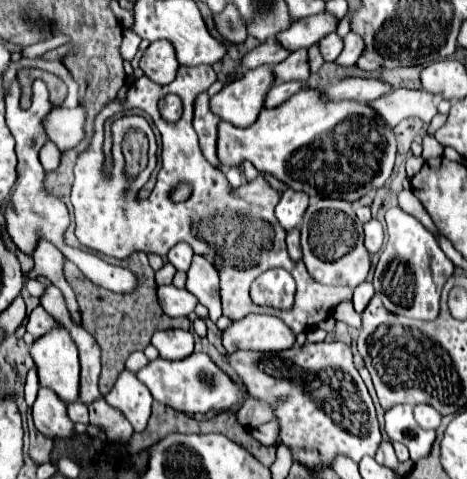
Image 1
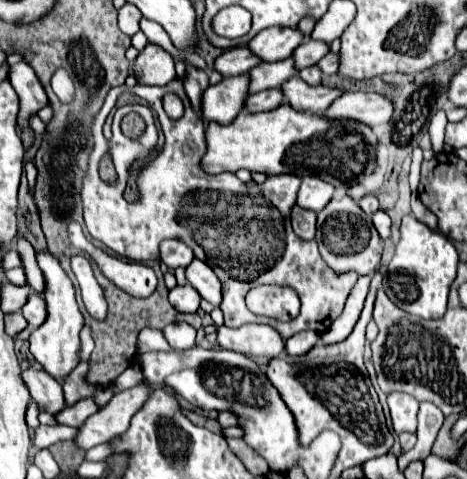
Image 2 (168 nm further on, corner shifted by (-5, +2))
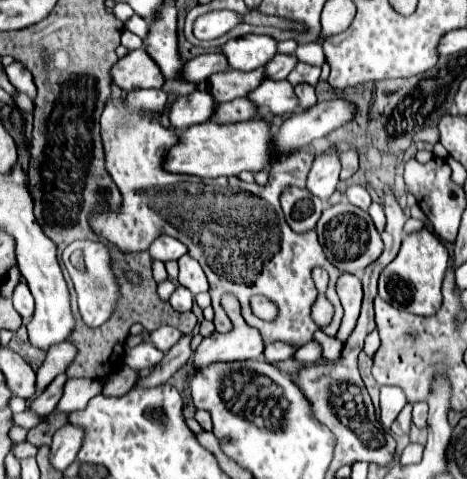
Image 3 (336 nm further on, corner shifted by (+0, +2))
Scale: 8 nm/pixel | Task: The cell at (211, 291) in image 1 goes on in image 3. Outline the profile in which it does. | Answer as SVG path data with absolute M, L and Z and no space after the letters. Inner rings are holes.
M183 255L179 259L179 283L183 287L189 287L189 291L193 295L209 291L209 281L207 281L201 265L189 255Z

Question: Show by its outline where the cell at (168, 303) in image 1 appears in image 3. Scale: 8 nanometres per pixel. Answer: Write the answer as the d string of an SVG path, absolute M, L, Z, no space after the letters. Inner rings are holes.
M179 285L173 295L169 297L169 305L175 309L175 311L191 311L191 305L193 305L193 295L187 287Z

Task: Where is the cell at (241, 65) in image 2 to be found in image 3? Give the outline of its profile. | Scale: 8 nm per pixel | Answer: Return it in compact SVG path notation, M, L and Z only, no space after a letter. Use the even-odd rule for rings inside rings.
M221 51L205 53L205 55L199 55L191 61L187 61L187 81L201 83L201 81L209 79L211 75L227 71L227 69L229 69L227 57Z

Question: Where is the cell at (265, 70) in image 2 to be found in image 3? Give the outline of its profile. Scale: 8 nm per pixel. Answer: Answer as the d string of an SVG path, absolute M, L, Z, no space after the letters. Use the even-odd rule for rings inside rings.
M259 67L255 71L229 69L219 75L211 75L211 79L203 81L199 89L211 91L217 103L225 103L237 97L247 97L253 89L257 89L263 83L263 79L265 79L265 67Z

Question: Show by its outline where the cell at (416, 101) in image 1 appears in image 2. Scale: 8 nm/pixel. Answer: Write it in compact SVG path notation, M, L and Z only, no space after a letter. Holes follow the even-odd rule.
M342 93L332 107L322 111L326 119L354 119L368 127L388 123L392 117L392 103L378 93Z

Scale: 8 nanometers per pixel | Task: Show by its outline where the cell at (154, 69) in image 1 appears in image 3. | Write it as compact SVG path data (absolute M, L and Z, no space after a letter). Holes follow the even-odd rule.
M141 47L141 49L129 51L123 59L119 59L115 63L115 67L111 69L111 77L125 91L145 89L145 87L161 89L165 83L165 77L161 73L161 69L155 65L157 63Z

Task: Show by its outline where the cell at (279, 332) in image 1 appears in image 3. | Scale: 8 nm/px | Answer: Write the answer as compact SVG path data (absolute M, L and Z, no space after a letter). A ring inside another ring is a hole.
M235 315L233 329L229 333L211 333L195 351L195 367L205 367L213 361L243 361L265 359L263 339L255 327L249 327L245 319Z

